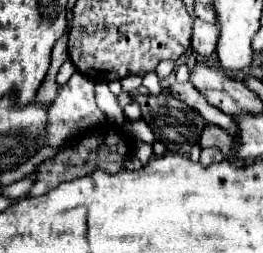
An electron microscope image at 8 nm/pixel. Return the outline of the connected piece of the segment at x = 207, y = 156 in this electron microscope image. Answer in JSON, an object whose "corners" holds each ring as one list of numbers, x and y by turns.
{"corners":[[208,147,208,149,202,149,202,157,200,157,200,161,202,161,202,165,206,163,216,163,216,161,222,161,224,159,224,155,222,155,222,151,218,151,218,147]]}

